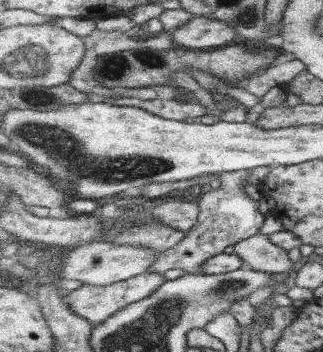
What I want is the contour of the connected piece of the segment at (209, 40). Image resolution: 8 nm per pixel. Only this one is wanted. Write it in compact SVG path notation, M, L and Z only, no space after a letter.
M197 17L173 31L174 42L189 49L211 50L213 46L228 46L237 35L240 34L228 22L208 17Z

